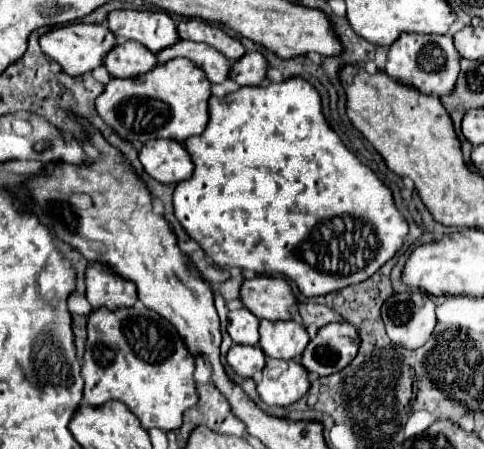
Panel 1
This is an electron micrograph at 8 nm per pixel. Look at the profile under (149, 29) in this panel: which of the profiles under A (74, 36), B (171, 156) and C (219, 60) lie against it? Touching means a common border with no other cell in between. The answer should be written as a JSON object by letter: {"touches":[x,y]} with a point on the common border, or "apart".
{"A":{"touches":[112,32]},"B":"apart","C":{"touches":[167,46]}}

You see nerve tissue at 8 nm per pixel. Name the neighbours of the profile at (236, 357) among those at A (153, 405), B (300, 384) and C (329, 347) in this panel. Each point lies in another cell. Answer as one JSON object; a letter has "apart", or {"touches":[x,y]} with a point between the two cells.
{"A":"apart","B":{"touches":[263,367]},"C":"apart"}

